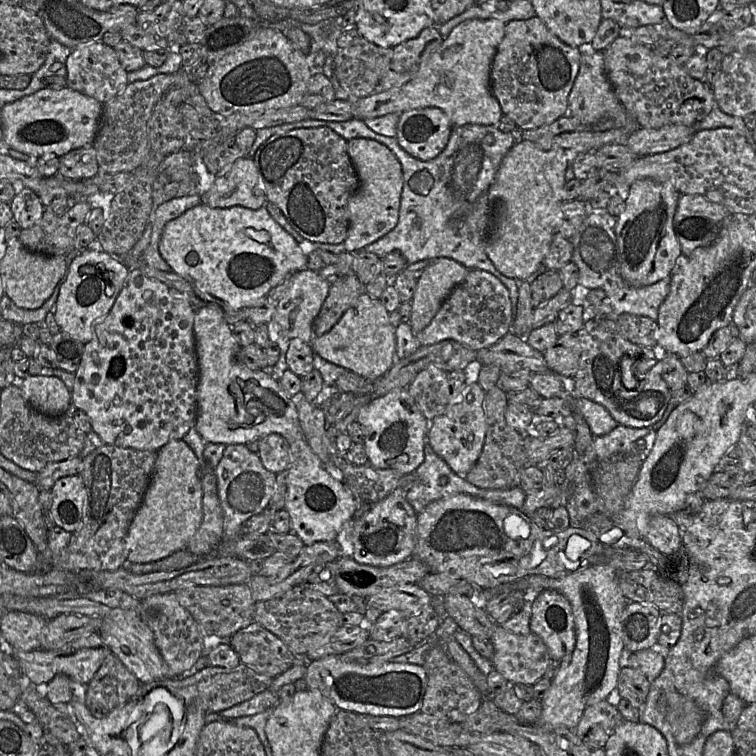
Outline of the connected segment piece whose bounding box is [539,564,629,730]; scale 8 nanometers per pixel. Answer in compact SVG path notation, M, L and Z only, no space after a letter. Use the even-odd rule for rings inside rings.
M608 564L582 566L578 571L549 577L560 582L560 591L572 607L576 644L574 650L561 660L561 665L551 681L551 686L541 699L544 725L574 730L585 709L606 700L617 688L623 641L623 614L628 600L618 583L618 571Z

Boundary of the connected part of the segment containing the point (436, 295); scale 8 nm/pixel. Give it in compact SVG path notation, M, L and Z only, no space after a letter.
M436 258L417 279L411 300L410 326L416 337L427 327L450 292L466 277L469 269L450 258Z

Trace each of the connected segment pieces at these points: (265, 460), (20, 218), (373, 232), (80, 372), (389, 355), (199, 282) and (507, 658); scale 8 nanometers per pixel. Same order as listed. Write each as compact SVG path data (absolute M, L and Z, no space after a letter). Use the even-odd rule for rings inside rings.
M268 434L259 440L259 458L263 466L278 474L291 464L291 450L287 440L279 434Z
M31 188L20 190L10 203L14 220L22 229L31 228L42 218L46 206Z
M368 138L347 140L348 154L359 178L359 188L348 200L349 229L344 240L346 252L354 253L389 233L398 222L403 189L402 166L384 144Z
M130 269L111 310L97 322L94 328L94 336L85 344L80 365L75 372L75 383L72 390L72 402L77 409L83 410L89 416L93 431L100 436L106 445L156 452L172 440L181 440L189 429L195 425L198 360L193 325L196 311L187 294L146 276L139 269Z
M366 291L331 330L313 337L310 346L315 354L328 362L371 380L383 376L396 360L395 327L389 321L389 312L379 299Z
M200 203L165 225L159 251L174 273L189 281L198 291L209 293L233 310L256 305L286 276L308 269L307 256L299 243L271 217L265 206L252 210L241 206L212 208Z
M523 607L505 623L497 625L491 637L494 655L491 663L511 685L526 684L533 686L544 677L548 665L552 661L543 640L530 629L529 607Z

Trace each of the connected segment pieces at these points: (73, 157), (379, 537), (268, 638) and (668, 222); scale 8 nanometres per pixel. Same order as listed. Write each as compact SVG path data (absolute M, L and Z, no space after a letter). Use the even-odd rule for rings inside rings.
M84 145L60 156L58 174L71 180L94 177L100 171L93 145Z
M391 493L373 504L359 518L353 518L352 558L375 567L388 567L414 555L416 547L417 513L402 493Z
M252 622L228 640L241 663L258 673L275 678L296 663L296 655L276 635Z
M651 179L635 181L628 190L625 200L625 209L618 216L615 228L618 256L619 273L629 285L643 287L652 285L668 276L677 266L677 258L682 254L681 246L674 230L674 216L676 213L680 194L671 183L657 182Z

